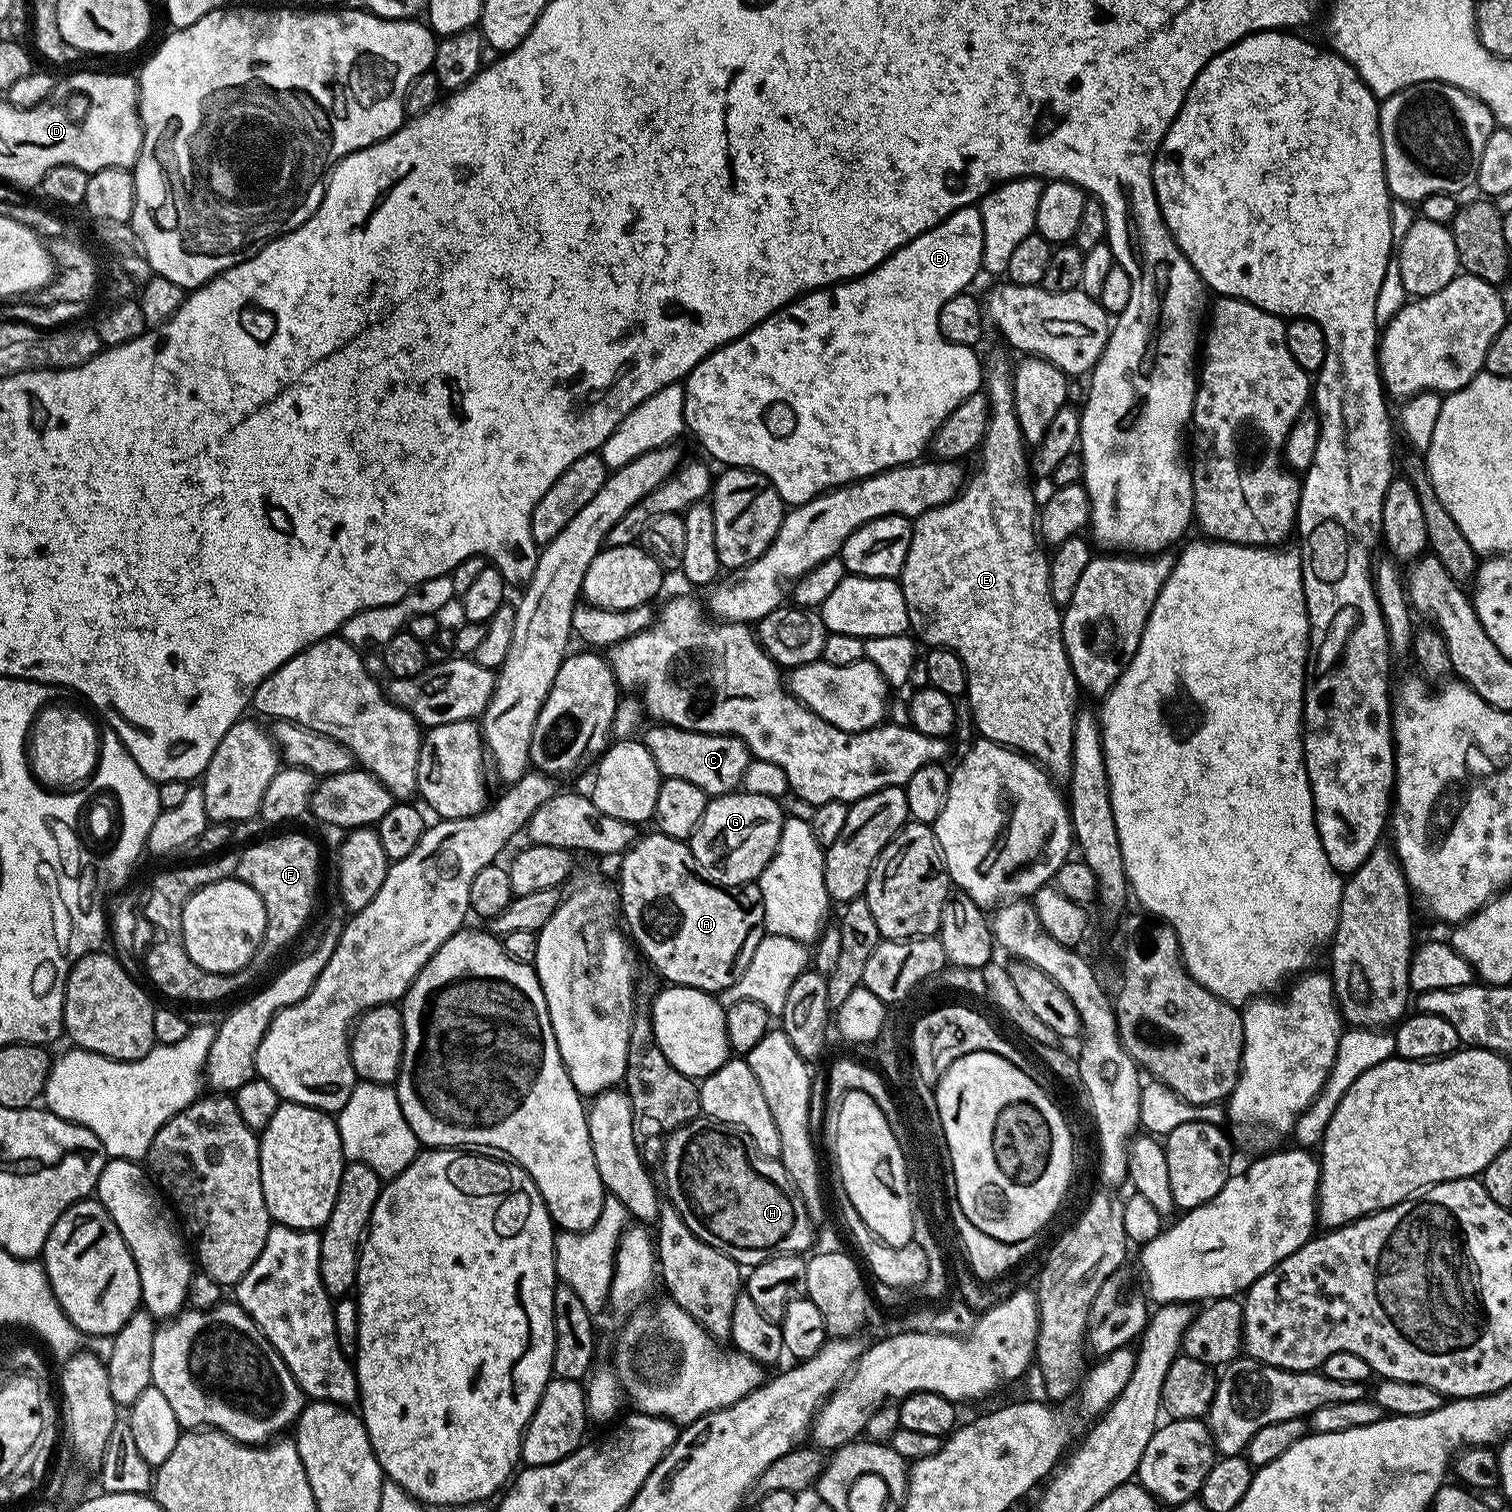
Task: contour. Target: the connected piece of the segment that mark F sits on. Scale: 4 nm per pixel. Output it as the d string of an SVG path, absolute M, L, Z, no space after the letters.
M284 832L281 836L260 840L257 844L250 845L248 849L243 849L235 875L242 883L256 891L258 898L262 898L266 910L266 930L256 957L247 968L241 968L239 972L207 972L193 962L190 954L186 954L179 939L164 938L161 944L153 943L142 957L143 971L145 973L148 971L153 986L162 995L169 996L172 1000L193 1000L196 1004L212 1004L215 1000L224 1000L227 996L234 995L239 988L246 987L267 966L268 960L274 959L303 930L304 923L311 918L312 903L316 900L316 883L320 880L320 848L310 837L303 836L300 832Z

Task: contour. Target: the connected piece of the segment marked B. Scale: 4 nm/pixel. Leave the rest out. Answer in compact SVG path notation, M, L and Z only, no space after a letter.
M979 207L959 208L918 238L904 244L865 276L853 276L851 280L806 292L792 303L779 308L773 316L766 317L762 323L755 324L737 340L723 344L705 360L698 362L683 381L684 422L687 431L692 431L697 442L714 459L721 460L721 465L753 468L755 472L761 472L778 490L781 500L788 506L805 504L824 492L847 486L854 480L865 480L868 476L884 472L888 468L898 468L901 464L919 461L923 457L920 455L929 451L933 434L938 430L938 426L942 426L942 422L946 422L950 410L954 410L958 402L970 398L970 394L979 392L982 388L982 364L980 368L980 360L976 357L977 349L951 344L940 333L938 310L942 310L942 306L950 302L954 294L965 291L976 275L981 275L983 237Z

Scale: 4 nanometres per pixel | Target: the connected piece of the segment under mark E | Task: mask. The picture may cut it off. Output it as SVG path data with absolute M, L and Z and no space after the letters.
M996 356L992 365L986 368L986 395L990 405L988 413L988 429L984 435L984 442L978 449L980 465L976 473L967 477L966 483L956 497L942 506L934 506L934 510L926 510L921 516L915 517L910 538L910 550L906 554L906 562L902 566L898 583L902 594L906 598L906 610L908 611L908 626L914 633L915 639L921 645L934 648L949 648L966 666L968 675L968 700L967 711L970 713L975 731L985 740L993 740L996 744L1003 744L1005 748L1011 748L1036 761L1053 781L1066 782L1072 773L1072 751L1074 750L1074 722L1078 705L1078 685L1072 667L1066 654L1064 645L1064 621L1062 608L1054 602L1050 594L1050 574L1048 573L1049 553L1042 543L1042 537L1038 531L1038 496L1032 493L1028 485L1030 481L1030 456L1026 451L1024 436L1018 426L1018 414L1014 410L1014 386L1012 385L1013 361L1008 361L1004 356Z

